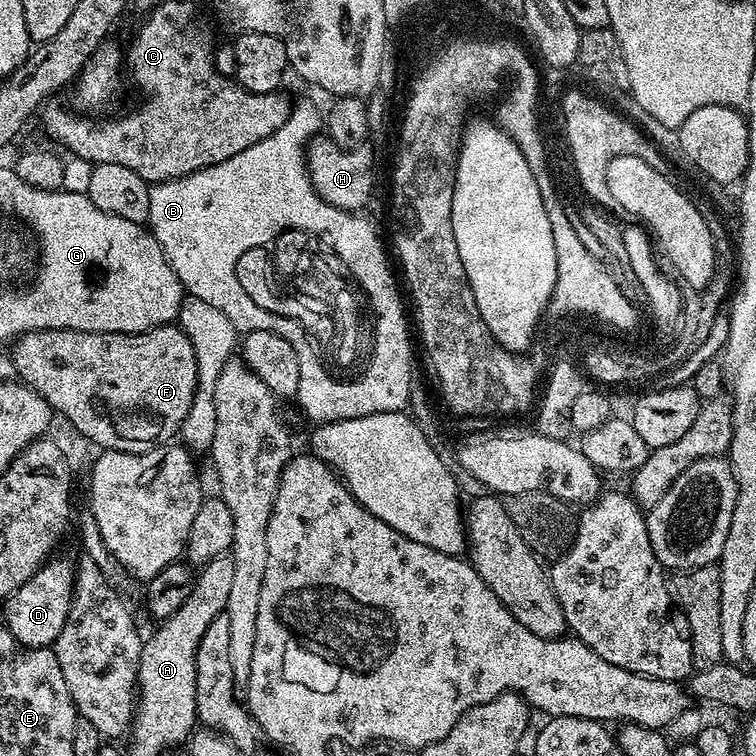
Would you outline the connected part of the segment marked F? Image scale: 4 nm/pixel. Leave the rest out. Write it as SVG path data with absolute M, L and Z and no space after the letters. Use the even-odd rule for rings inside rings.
M175 323L163 324L145 332L79 332L69 328L47 328L41 332L26 332L16 337L10 351L12 351L12 364L16 367L17 374L15 375L19 383L33 388L52 407L53 413L60 415L61 412L86 439L93 440L98 446L97 449L100 450L143 453L152 448L167 445L173 439L171 436L175 437L179 433L184 419L188 416L190 406L194 402L198 382L198 362L194 358L194 346L190 338L186 338L184 331Z

